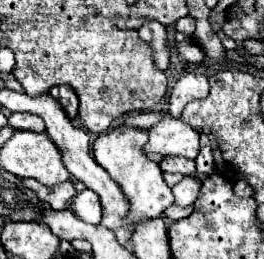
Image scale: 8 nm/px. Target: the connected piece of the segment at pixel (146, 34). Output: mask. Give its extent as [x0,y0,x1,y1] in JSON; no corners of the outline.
[139,20,169,70]

